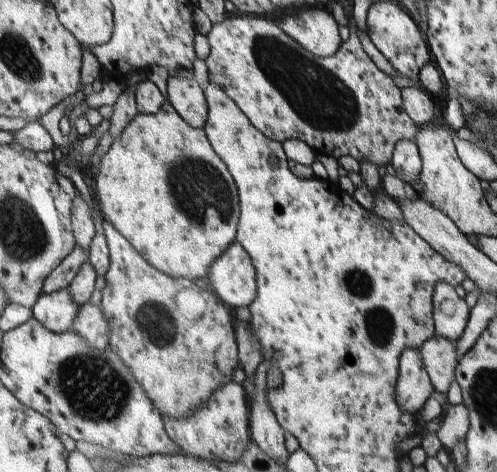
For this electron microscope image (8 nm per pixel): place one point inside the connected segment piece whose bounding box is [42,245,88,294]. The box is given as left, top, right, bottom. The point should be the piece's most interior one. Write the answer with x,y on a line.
61,278

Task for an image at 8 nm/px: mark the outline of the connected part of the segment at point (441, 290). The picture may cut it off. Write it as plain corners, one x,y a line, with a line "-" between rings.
447,282
433,286
432,318
434,334
447,340
458,340
468,321
469,309
463,298

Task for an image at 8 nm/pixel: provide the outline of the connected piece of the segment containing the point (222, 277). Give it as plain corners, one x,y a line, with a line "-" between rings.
237,240
211,266
208,279
214,292
231,311
250,307
257,300
257,272
250,253

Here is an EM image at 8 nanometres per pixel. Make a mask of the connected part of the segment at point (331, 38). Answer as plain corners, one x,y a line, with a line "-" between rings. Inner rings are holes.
327,5
286,13
278,19
278,22
291,38
295,38
301,46
321,58
335,56
339,52
341,44
344,43
341,32
339,32
341,26
339,26
340,24
335,20
335,16

